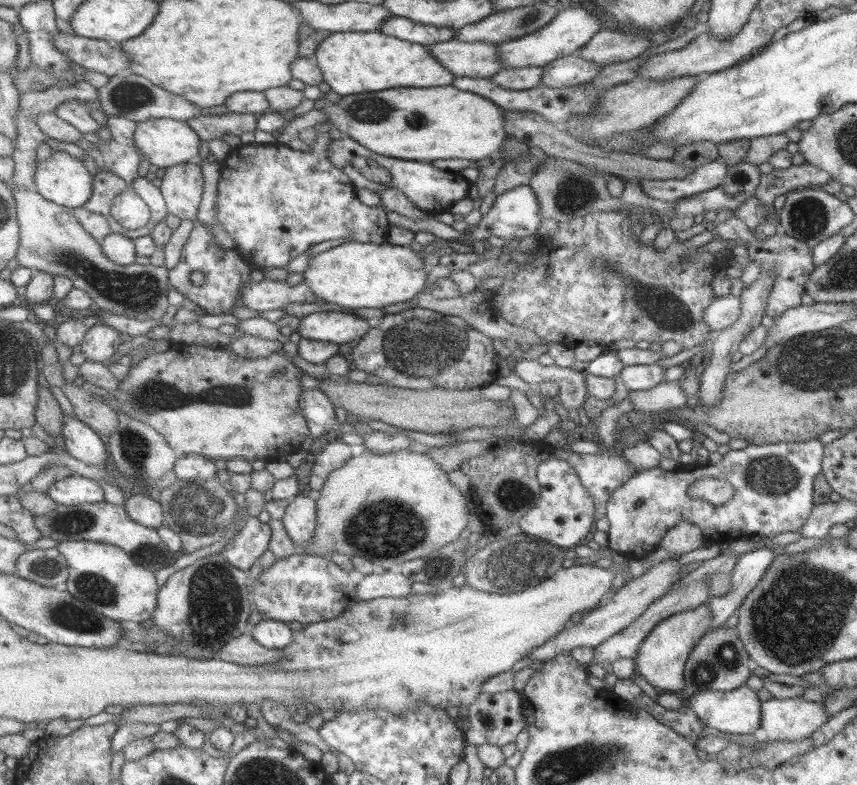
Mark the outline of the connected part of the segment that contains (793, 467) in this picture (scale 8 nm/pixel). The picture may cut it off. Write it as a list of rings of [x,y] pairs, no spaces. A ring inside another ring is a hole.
[[[818,438],[807,442],[748,445],[742,450],[729,450],[715,464],[700,464],[688,472],[665,471],[657,466],[633,474],[611,493],[606,504],[606,518],[609,522],[606,532],[608,548],[631,554],[633,559],[643,559],[643,554],[655,550],[661,537],[682,520],[698,526],[707,541],[718,544],[728,544],[733,539],[749,538],[753,535],[763,534],[772,539],[781,532],[798,532],[814,506],[812,484],[814,476],[821,473],[823,448]],[[700,478],[729,482],[734,488],[733,496],[719,506],[713,506],[701,498],[689,498],[686,495],[687,488]]]

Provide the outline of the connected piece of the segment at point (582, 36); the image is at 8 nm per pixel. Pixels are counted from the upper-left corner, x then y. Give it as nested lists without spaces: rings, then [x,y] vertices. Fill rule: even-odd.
[[[577,4],[577,7],[562,10],[560,14],[547,27],[532,32],[527,36],[510,40],[509,42],[498,43],[500,60],[504,62],[504,68],[527,68],[533,66],[545,66],[554,60],[575,55],[579,48],[601,30],[599,20],[586,8]]]

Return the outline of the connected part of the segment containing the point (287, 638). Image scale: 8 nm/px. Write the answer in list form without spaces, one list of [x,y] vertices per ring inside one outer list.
[[[263,618],[255,626],[250,627],[253,638],[269,649],[284,650],[295,640],[295,632],[286,622]]]

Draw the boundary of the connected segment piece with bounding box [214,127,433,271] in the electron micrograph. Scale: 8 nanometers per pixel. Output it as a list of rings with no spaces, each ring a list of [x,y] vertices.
[[[324,127],[323,131],[319,131],[316,141],[310,145],[311,153],[297,151],[278,141],[270,144],[254,142],[231,148],[221,161],[217,204],[214,207],[216,219],[234,240],[234,250],[241,253],[252,268],[260,271],[285,268],[293,258],[327,240],[349,238],[351,241],[385,244],[392,229],[388,219],[389,211],[414,219],[433,219],[433,213],[421,210],[405,193],[391,186],[380,194],[384,200],[382,206],[375,208],[365,204],[357,195],[357,187],[349,175],[337,168],[328,157],[328,148],[332,142],[328,127]]]

